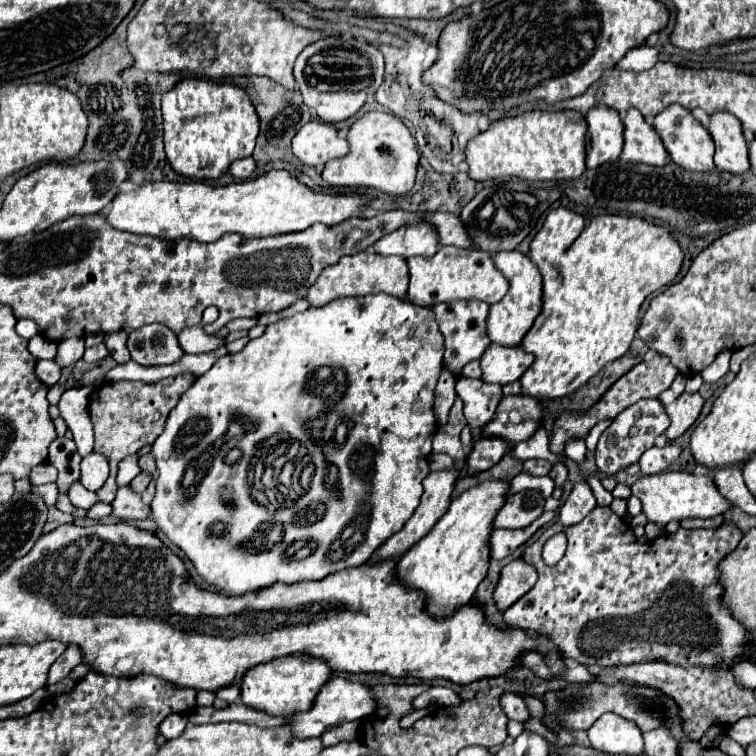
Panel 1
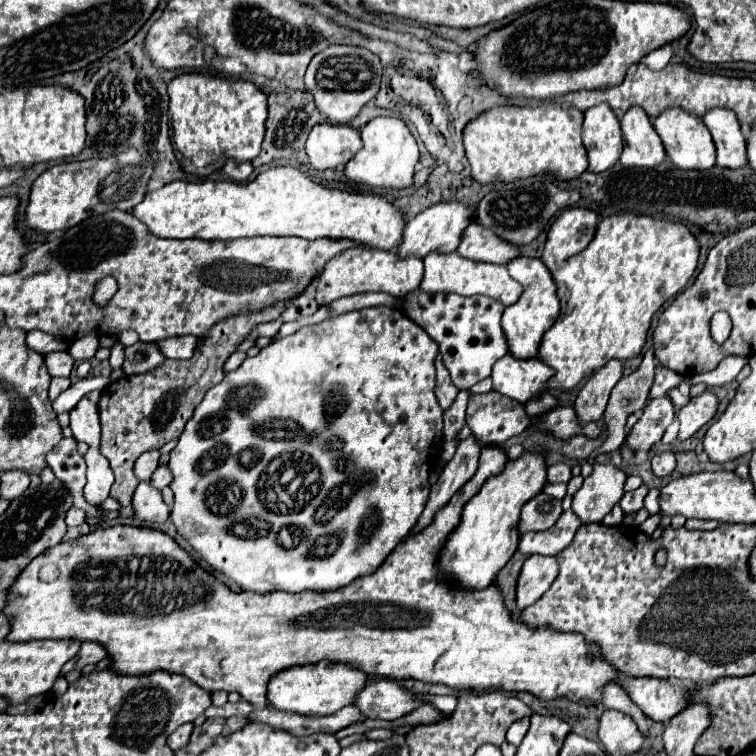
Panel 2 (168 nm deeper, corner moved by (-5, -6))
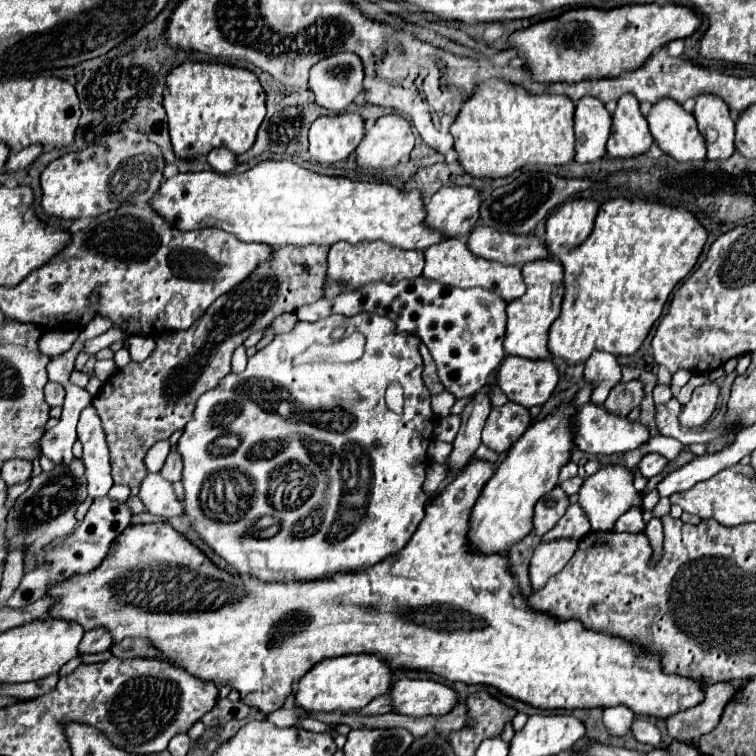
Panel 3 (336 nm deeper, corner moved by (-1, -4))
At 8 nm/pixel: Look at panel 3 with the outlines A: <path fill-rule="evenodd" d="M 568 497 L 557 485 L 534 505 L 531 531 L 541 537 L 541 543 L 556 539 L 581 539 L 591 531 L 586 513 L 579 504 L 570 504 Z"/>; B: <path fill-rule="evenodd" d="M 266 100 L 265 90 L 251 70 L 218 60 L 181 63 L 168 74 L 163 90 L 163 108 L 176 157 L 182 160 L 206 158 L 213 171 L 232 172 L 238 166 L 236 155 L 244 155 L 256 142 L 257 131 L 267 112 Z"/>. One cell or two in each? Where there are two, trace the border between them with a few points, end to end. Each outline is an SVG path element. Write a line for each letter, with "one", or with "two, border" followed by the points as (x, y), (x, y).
A: two, border (570, 504), (557, 522), (540, 536)
B: two, border (235, 155), (227, 147), (219, 146), (215, 147), (206, 157)

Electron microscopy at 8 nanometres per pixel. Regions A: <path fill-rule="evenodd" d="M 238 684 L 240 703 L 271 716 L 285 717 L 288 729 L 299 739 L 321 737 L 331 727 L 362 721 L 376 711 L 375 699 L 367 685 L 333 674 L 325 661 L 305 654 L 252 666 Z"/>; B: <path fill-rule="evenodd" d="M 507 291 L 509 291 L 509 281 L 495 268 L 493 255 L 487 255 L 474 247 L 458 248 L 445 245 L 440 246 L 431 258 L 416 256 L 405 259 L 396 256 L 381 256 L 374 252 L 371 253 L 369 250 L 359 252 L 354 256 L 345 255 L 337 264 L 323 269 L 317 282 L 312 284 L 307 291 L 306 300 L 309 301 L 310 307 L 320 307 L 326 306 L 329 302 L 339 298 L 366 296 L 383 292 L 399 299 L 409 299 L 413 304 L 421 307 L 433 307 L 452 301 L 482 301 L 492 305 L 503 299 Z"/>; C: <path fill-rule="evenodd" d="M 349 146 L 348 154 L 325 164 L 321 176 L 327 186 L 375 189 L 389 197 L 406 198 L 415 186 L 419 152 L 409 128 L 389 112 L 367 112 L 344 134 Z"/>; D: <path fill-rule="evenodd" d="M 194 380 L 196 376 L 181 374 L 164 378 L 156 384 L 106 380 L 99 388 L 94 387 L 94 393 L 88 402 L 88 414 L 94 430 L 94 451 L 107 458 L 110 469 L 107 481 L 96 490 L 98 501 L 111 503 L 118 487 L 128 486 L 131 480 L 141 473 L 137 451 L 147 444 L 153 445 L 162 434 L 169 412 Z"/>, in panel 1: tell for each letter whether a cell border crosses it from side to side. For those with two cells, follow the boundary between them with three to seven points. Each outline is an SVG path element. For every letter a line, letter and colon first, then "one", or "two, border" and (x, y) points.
A: two, border (333, 674), (319, 688), (311, 700), (311, 704), (306, 709), (293, 710), (285, 717)
B: two, border (406, 259), (409, 282), (405, 297)
C: one
D: two, border (135, 455), (127, 455), (117, 465), (115, 483), (118, 486)

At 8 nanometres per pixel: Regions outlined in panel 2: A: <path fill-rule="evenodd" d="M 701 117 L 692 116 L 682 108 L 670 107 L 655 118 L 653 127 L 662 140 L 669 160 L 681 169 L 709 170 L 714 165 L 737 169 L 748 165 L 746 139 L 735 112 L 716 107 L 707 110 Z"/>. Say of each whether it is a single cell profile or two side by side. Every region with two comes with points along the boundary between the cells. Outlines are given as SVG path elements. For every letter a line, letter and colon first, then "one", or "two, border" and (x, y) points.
A: two, border (702, 118), (714, 143), (716, 164)

